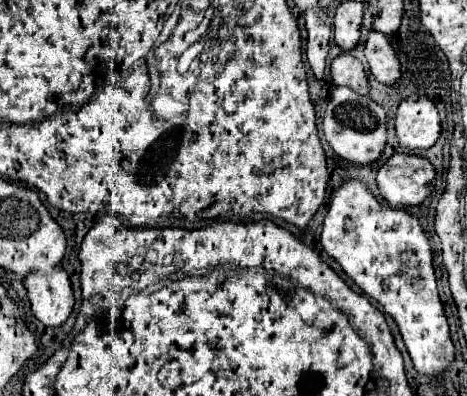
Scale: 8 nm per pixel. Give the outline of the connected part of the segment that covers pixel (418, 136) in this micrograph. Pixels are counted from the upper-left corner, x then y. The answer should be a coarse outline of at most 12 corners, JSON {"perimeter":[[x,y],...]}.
{"perimeter":[[410,96],[396,110],[396,138],[408,150],[440,136],[434,102]]}

